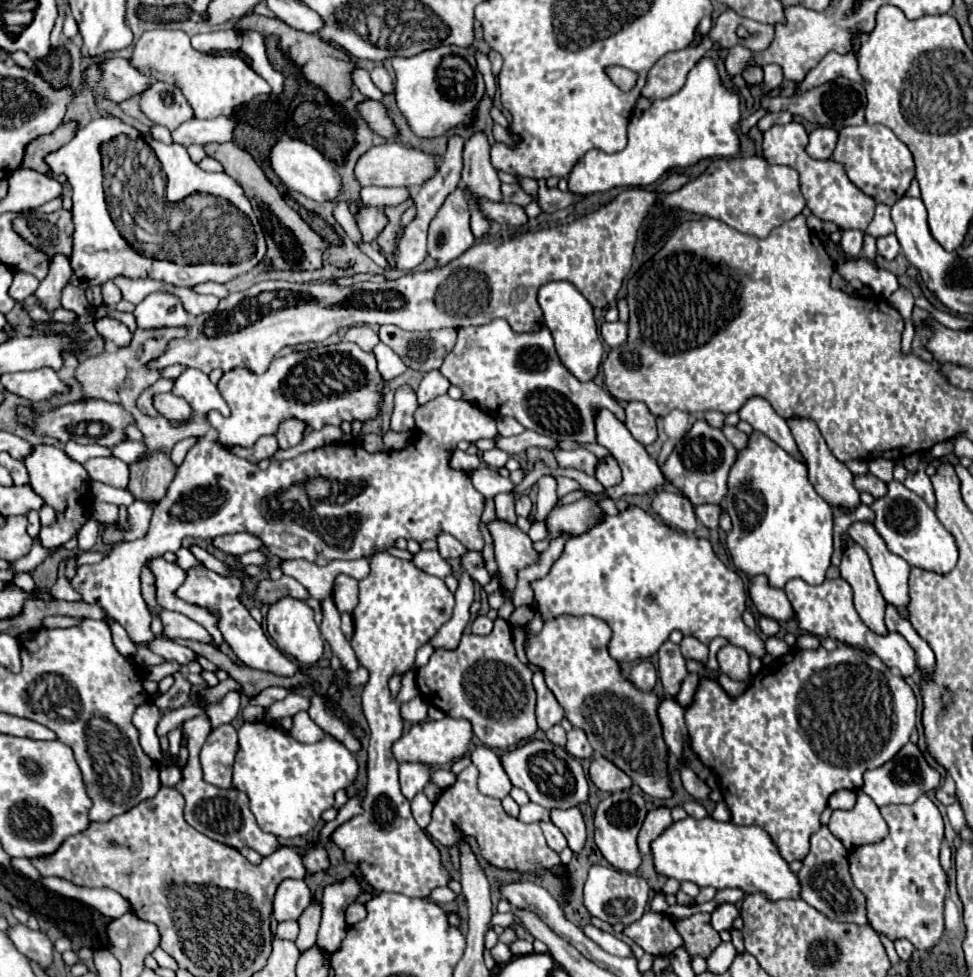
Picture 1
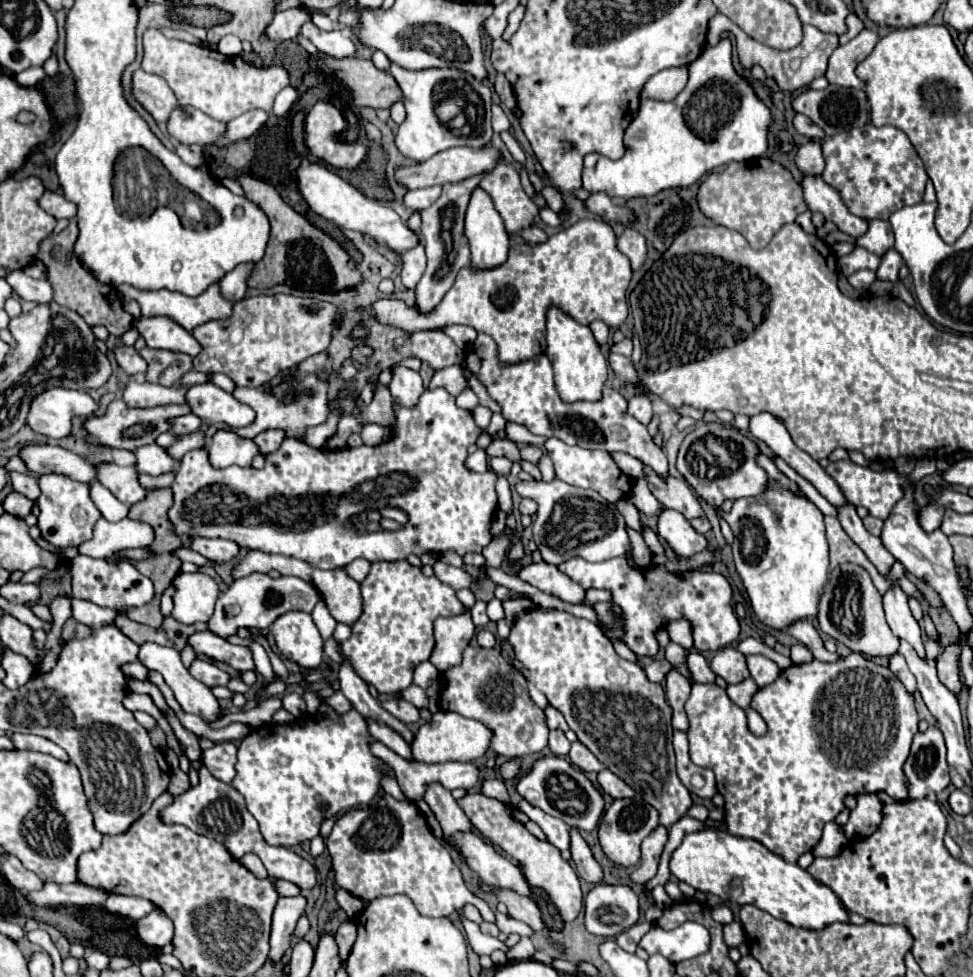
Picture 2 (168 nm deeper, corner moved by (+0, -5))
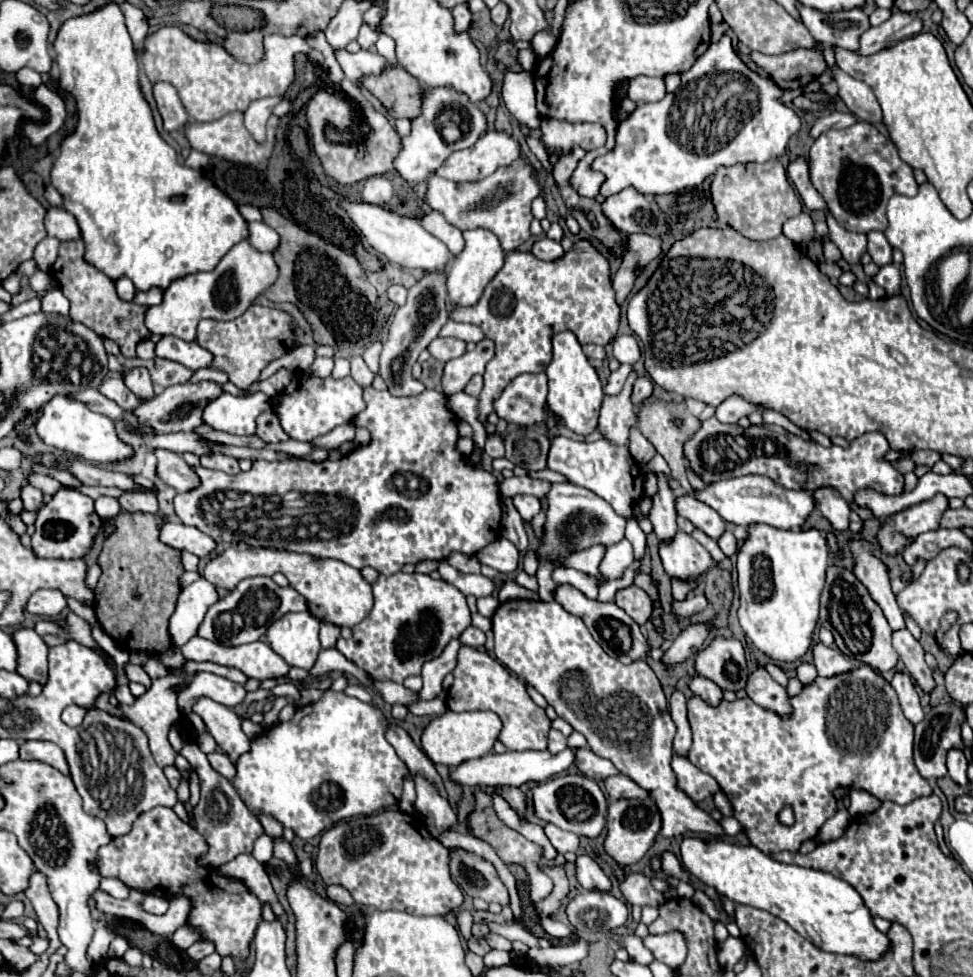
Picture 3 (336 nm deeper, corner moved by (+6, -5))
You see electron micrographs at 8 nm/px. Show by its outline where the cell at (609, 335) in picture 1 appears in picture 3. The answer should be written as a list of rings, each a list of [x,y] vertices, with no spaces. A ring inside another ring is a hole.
[[[618,336],[614,340],[614,348],[612,354],[618,362],[626,362],[626,364],[634,364],[640,358],[640,348],[634,336]]]

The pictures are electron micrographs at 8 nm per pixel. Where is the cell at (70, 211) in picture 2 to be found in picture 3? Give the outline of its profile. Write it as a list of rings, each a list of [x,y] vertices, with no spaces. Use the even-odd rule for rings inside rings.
[[[50,206],[46,210],[44,224],[46,224],[48,236],[54,236],[58,240],[76,240],[76,238],[80,238],[80,228],[78,228],[76,218],[64,208]]]

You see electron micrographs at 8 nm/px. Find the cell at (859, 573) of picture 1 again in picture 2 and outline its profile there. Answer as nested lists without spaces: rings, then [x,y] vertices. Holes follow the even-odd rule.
[[[840,564],[830,572],[830,580],[820,598],[818,624],[824,634],[842,642],[852,652],[860,652],[870,658],[874,656],[890,658],[900,648],[900,640],[892,634],[884,618],[880,592],[874,588],[870,574],[856,564]]]

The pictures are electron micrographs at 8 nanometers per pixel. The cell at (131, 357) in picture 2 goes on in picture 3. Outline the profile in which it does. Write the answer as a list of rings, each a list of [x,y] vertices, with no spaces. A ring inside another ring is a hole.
[[[132,368],[126,372],[124,376],[124,384],[136,394],[140,396],[142,400],[150,398],[154,392],[152,392],[152,380],[150,380],[150,374],[146,368]]]

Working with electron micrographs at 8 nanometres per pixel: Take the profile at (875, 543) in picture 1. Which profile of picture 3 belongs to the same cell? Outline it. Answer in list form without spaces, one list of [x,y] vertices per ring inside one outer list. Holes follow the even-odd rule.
[[[902,628],[892,632],[892,644],[902,662],[906,664],[906,670],[912,674],[912,678],[922,686],[922,690],[930,692],[934,688],[934,680],[932,670],[924,662],[924,650],[920,642],[908,632],[908,628]]]

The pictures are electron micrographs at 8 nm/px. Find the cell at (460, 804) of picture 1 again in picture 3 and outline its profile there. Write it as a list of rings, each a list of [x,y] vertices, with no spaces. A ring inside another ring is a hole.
[[[540,866],[540,870],[546,876],[550,876],[554,888],[544,900],[536,902],[536,912],[540,918],[554,918],[570,896],[570,882],[568,882],[568,876],[562,866]]]

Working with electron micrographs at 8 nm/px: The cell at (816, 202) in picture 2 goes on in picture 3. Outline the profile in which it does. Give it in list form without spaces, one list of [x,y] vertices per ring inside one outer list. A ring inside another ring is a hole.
[[[826,212],[826,224],[830,230],[832,242],[840,248],[842,258],[850,264],[860,262],[860,256],[866,252],[866,234],[860,232],[848,232],[844,226],[840,226],[830,212]]]

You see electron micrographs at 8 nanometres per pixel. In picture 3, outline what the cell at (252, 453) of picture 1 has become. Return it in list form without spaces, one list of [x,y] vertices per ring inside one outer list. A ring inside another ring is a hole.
[[[266,410],[256,420],[256,436],[264,442],[286,442],[288,434],[282,430],[278,414],[274,410]]]

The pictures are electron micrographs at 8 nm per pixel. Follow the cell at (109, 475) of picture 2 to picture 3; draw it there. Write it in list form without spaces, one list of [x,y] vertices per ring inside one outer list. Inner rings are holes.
[[[128,492],[118,502],[126,512],[158,512],[158,500],[152,492]]]

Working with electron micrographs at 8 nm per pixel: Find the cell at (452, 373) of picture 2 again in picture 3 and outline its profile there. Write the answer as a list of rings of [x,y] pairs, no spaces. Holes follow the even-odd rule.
[[[482,340],[476,348],[460,358],[448,360],[442,374],[442,388],[446,396],[462,392],[474,374],[484,374],[488,360],[494,356],[494,342]]]

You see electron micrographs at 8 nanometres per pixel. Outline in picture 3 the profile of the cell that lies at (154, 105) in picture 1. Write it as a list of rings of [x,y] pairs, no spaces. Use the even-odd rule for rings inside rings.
[[[230,112],[220,120],[214,122],[188,122],[184,126],[184,136],[188,138],[190,146],[198,152],[204,152],[208,156],[218,156],[218,158],[226,158],[230,162],[240,162],[246,166],[258,166],[264,168],[266,160],[274,148],[274,134],[276,134],[276,126],[278,126],[278,118],[270,116],[268,126],[266,126],[266,140],[264,142],[256,142],[254,136],[246,130],[246,126],[242,124],[242,112]]]

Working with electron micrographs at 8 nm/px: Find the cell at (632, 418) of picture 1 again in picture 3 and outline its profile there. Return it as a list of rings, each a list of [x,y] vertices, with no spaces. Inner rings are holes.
[[[638,378],[632,386],[630,400],[632,400],[634,406],[640,406],[640,402],[644,402],[650,394],[652,394],[652,382],[648,378]]]

